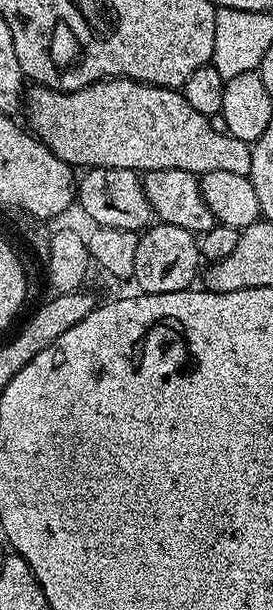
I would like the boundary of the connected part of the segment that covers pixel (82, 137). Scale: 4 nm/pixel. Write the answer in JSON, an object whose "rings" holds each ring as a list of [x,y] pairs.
{"rings":[[[128,77],[94,81],[72,93],[32,84],[25,93],[26,113],[30,132],[72,167],[180,169],[196,175],[209,171],[248,175],[251,171],[252,146],[222,128],[214,129],[201,111],[193,111],[185,103],[177,89],[146,85]]]}

